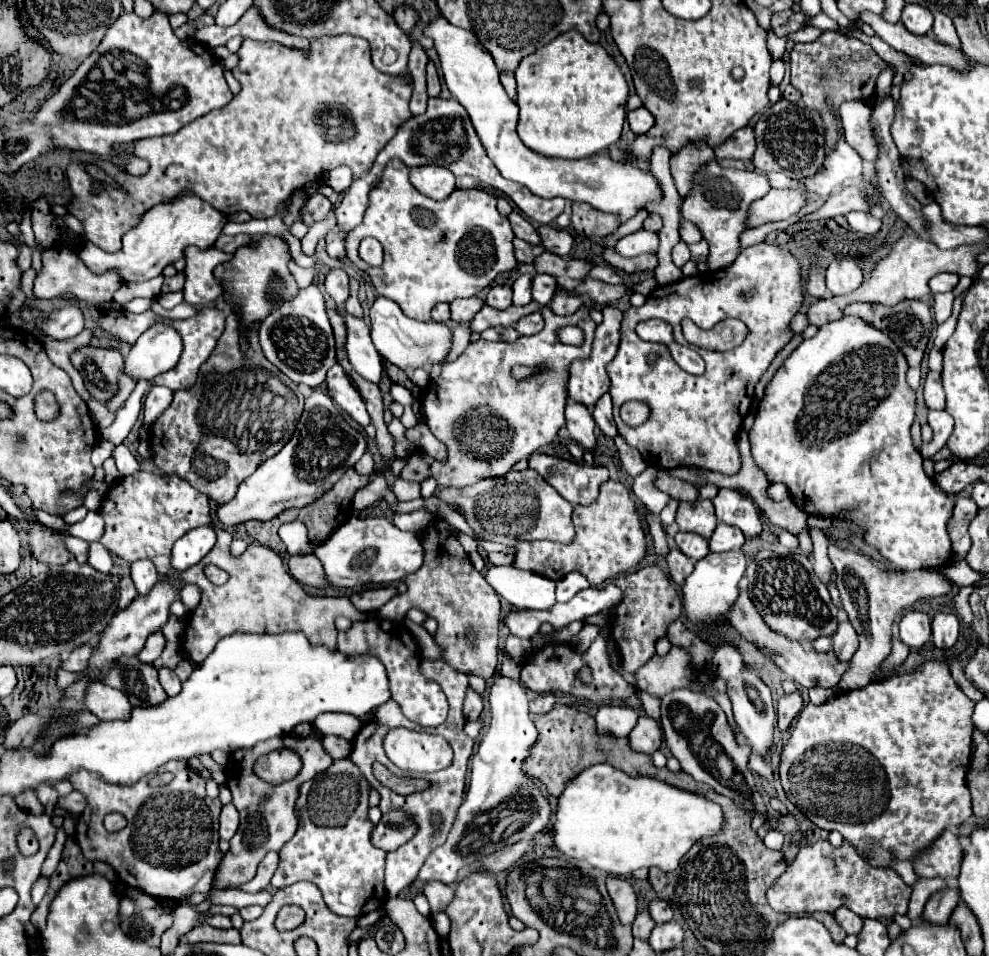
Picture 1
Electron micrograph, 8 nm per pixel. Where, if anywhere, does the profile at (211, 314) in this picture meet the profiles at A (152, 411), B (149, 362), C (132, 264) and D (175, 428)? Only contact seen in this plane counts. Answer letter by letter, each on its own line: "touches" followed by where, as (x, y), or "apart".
A: touches (162, 386)
B: touches (179, 356)
C: apart
D: touches (208, 357)

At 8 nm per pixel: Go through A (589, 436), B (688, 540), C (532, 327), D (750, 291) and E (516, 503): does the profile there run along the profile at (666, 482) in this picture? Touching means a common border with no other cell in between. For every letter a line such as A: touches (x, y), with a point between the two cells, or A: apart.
A: apart
B: apart
C: apart
D: touches (662, 468)
E: apart

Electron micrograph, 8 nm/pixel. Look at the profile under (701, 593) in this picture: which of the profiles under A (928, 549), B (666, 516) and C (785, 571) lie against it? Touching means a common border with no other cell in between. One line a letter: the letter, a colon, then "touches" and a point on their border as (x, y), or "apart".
A: apart
B: apart
C: touches (744, 571)

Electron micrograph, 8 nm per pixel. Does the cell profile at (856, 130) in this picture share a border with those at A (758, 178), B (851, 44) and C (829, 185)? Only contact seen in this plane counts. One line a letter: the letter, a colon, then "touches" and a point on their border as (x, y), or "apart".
A: apart
B: touches (854, 100)
C: touches (849, 144)

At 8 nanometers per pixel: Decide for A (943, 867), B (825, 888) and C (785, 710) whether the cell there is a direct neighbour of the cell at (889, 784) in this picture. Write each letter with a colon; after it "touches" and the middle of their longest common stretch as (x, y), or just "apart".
A: touches (932, 843)
B: touches (865, 858)
C: touches (794, 720)

